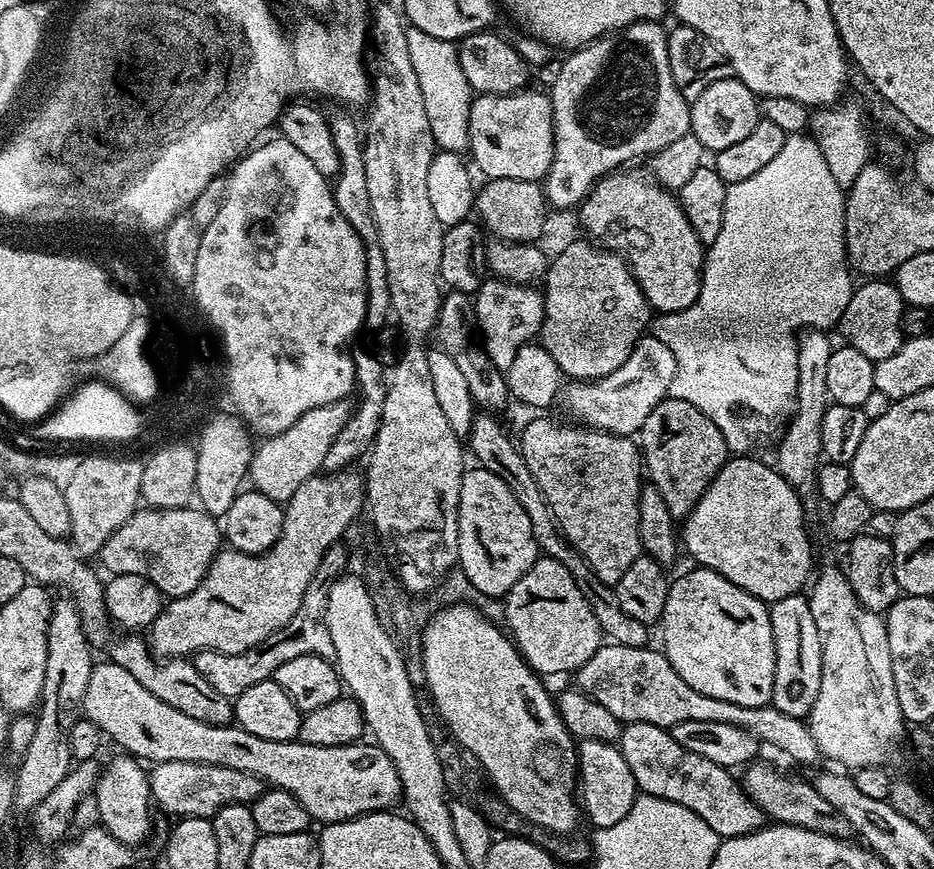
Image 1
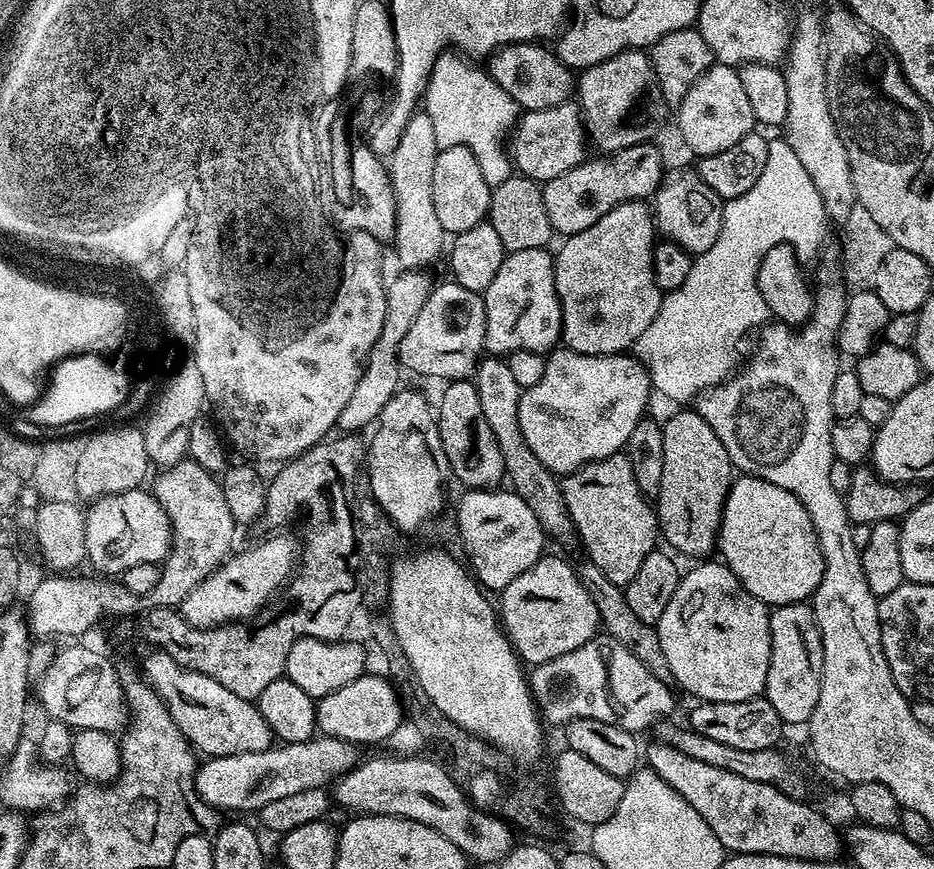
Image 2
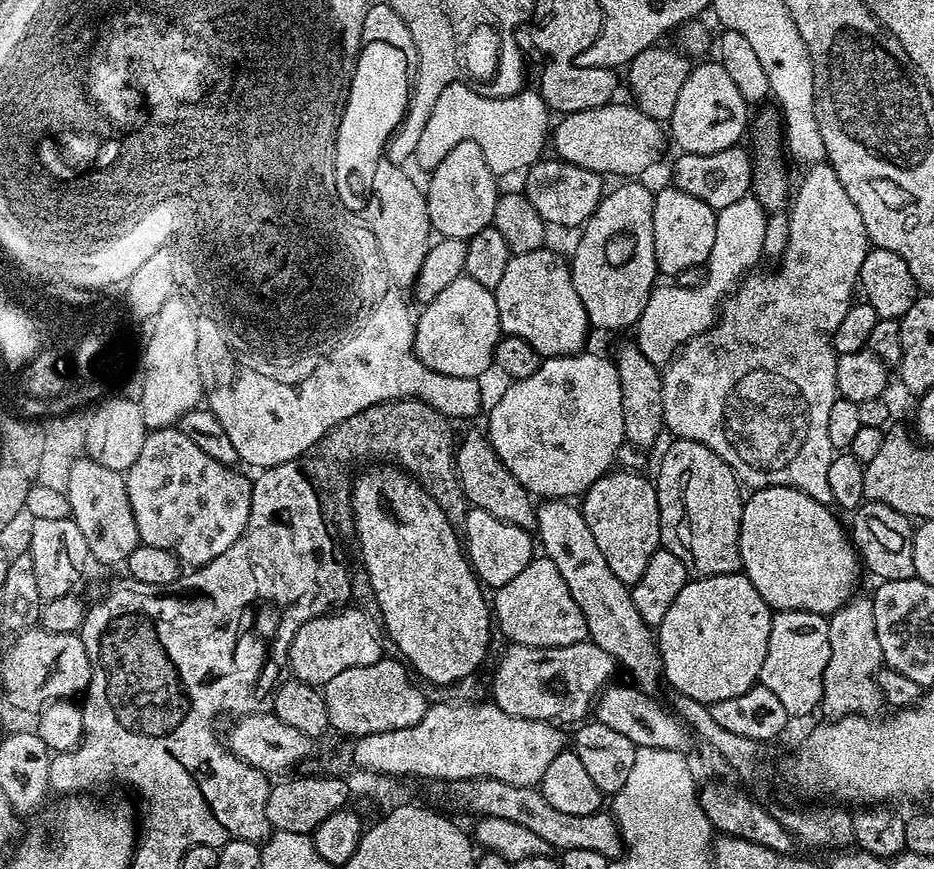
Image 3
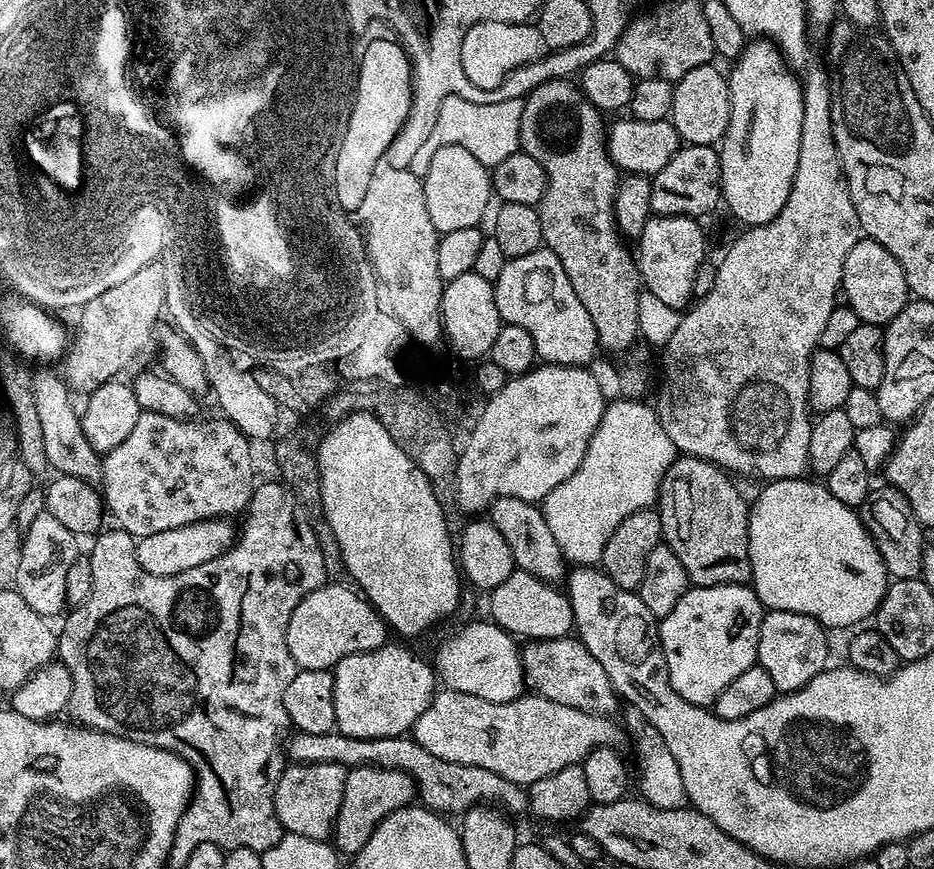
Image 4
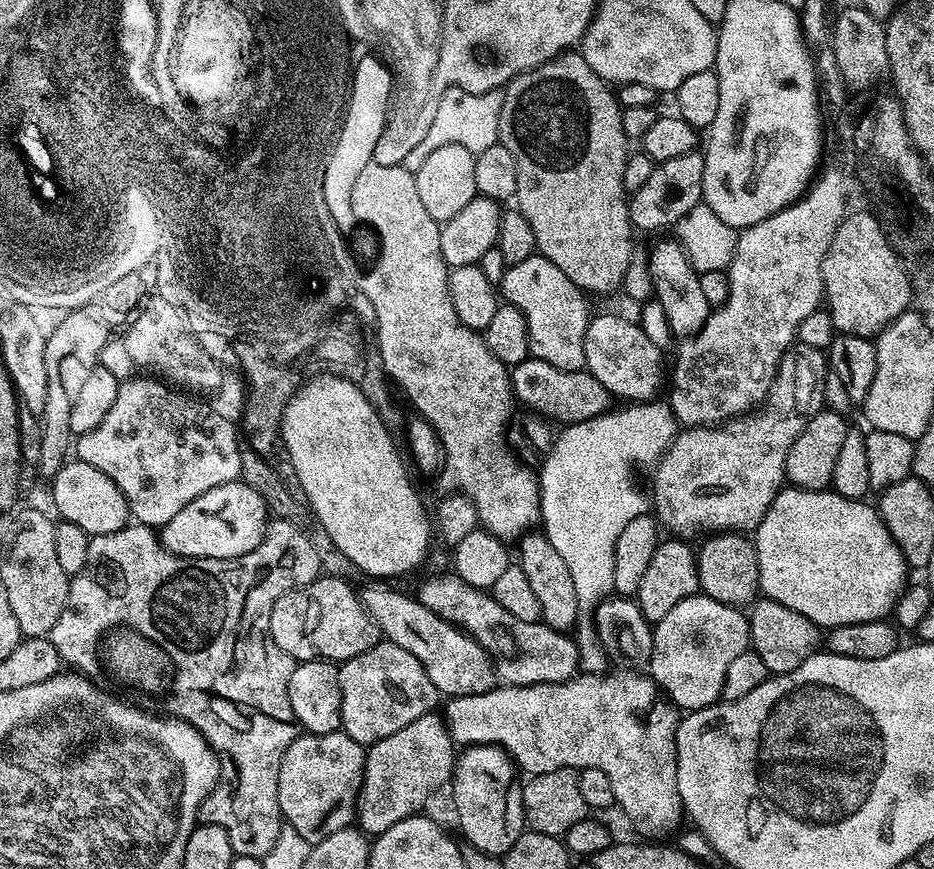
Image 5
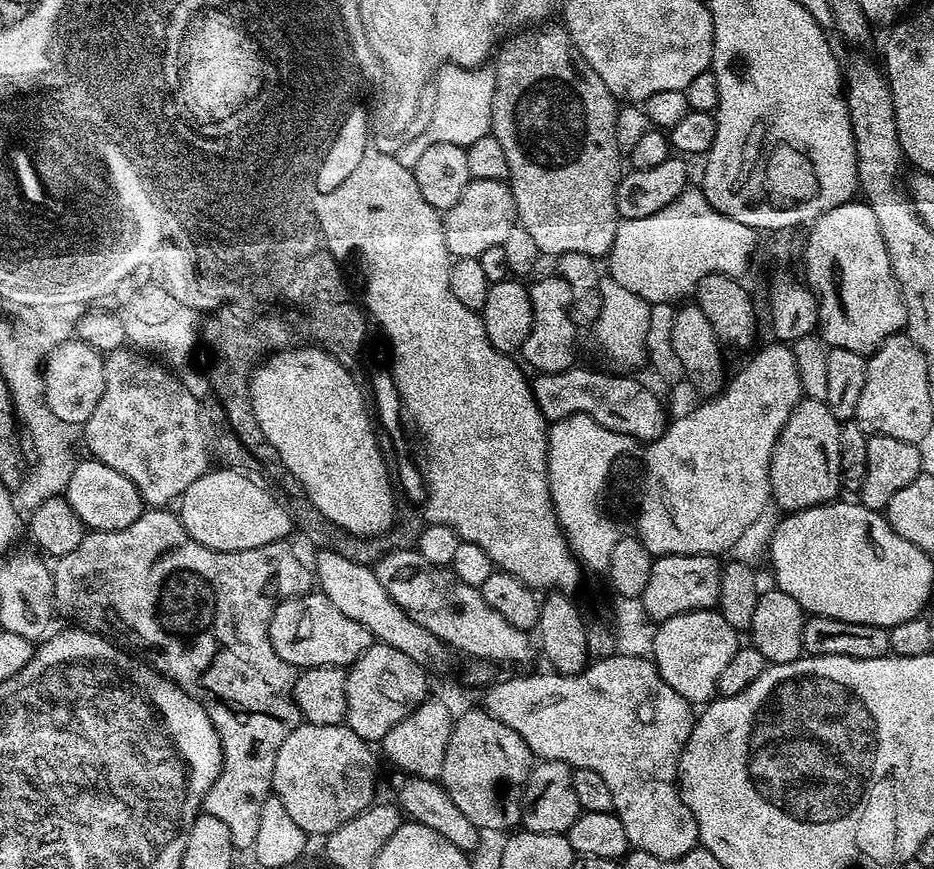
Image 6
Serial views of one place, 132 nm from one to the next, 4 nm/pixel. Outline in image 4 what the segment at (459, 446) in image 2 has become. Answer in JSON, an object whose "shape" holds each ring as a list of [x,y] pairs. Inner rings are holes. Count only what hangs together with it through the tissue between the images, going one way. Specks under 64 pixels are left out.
{"shape":[[[499,496],[492,503],[490,509],[492,524],[506,538],[506,546],[510,546],[513,565],[521,572],[534,574],[539,580],[560,582],[566,576],[566,561],[558,541],[550,526],[546,526],[543,511],[533,501],[514,498],[513,496]]]}

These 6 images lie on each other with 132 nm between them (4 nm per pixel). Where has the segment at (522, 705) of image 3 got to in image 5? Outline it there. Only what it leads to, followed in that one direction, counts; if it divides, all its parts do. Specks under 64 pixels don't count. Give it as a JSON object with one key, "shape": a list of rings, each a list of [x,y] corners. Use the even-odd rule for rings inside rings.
{"shape":[[[368,582],[364,589],[361,587],[358,595],[364,609],[372,616],[372,621],[379,624],[387,643],[402,646],[402,650],[414,654],[414,658],[422,662],[430,682],[434,682],[441,697],[486,694],[497,687],[498,677],[491,656],[469,632],[463,632],[458,626],[434,614],[434,610],[422,606],[415,595],[407,596],[396,588],[388,587],[392,586],[384,582]]]}

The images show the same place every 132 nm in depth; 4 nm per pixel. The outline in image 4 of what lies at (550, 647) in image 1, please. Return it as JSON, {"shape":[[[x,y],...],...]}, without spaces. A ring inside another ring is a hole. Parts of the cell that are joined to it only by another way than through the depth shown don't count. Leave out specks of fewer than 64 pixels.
{"shape":[[[513,570],[510,578],[506,578],[506,582],[502,582],[498,587],[491,589],[487,593],[488,596],[488,612],[493,624],[497,624],[502,630],[506,630],[511,636],[523,638],[527,641],[534,640],[553,640],[554,638],[562,638],[569,635],[573,631],[574,621],[572,619],[572,607],[568,601],[567,595],[563,591],[560,592],[555,583],[547,580],[539,580],[534,574],[529,572],[521,572]]]}

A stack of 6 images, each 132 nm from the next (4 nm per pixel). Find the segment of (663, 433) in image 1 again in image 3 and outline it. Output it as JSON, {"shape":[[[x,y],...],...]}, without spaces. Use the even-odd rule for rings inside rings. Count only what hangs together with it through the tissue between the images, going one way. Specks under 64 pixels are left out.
{"shape":[[[679,438],[671,442],[654,475],[662,547],[681,560],[696,578],[740,572],[740,523],[745,501],[740,496],[740,481],[734,470],[702,442]]]}

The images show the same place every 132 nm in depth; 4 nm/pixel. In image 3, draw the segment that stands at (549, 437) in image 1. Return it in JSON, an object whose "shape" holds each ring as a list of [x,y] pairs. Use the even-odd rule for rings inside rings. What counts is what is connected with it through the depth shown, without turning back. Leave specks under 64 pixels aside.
{"shape":[[[609,470],[604,473],[598,482],[588,487],[588,491],[582,497],[582,511],[586,518],[586,526],[590,526],[590,534],[594,534],[594,542],[598,550],[606,557],[606,563],[610,565],[610,571],[618,582],[629,586],[638,582],[650,563],[650,558],[661,548],[660,542],[660,511],[658,510],[658,494],[656,485],[636,470]]]}

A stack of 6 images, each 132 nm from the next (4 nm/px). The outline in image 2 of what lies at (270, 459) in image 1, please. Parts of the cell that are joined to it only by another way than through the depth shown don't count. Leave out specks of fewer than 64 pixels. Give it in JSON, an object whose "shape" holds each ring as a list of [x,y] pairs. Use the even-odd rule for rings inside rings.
{"shape":[[[400,270],[393,275],[386,291],[386,318],[382,322],[382,334],[378,334],[378,342],[370,346],[370,354],[364,360],[364,373],[354,386],[354,394],[350,394],[350,402],[338,414],[336,428],[344,434],[360,434],[363,428],[371,429],[382,414],[383,407],[401,387],[400,375],[400,343],[406,338],[410,326],[414,326],[414,318],[418,318],[418,310],[426,302],[434,287],[434,280],[424,270]]]}

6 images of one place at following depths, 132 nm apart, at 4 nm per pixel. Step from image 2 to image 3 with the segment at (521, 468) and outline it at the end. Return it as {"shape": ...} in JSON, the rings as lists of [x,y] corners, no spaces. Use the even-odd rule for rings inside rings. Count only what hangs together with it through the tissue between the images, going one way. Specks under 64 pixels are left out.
{"shape":[[[548,498],[537,507],[534,532],[539,547],[540,544],[544,547],[541,548],[543,555],[558,566],[558,574],[562,574],[566,586],[570,586],[570,594],[574,602],[578,602],[582,618],[586,618],[588,639],[606,650],[623,671],[625,668],[632,675],[630,680],[635,687],[647,694],[655,693],[655,688],[662,684],[657,637],[653,629],[642,622],[629,585],[614,578],[606,557],[594,542],[594,534],[590,534],[590,526],[586,526],[583,511],[572,504],[575,503],[564,498]]]}

